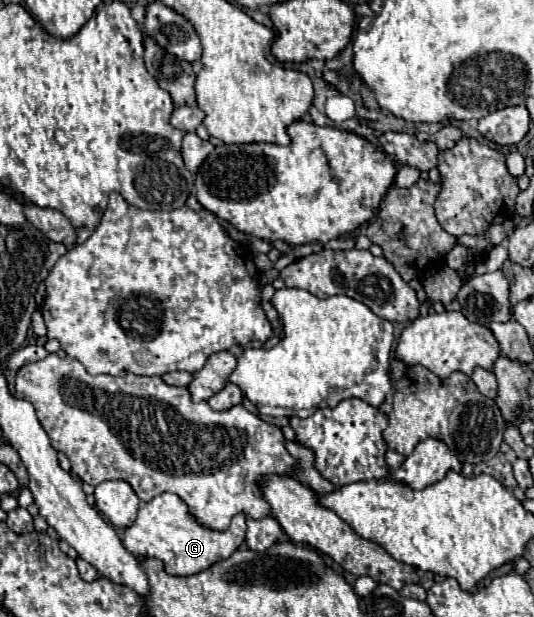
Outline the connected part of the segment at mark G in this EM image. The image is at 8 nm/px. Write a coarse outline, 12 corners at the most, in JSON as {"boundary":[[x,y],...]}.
{"boundary":[[164,492],[142,502],[124,532],[134,556],[174,576],[226,560],[246,516],[218,532]]}

